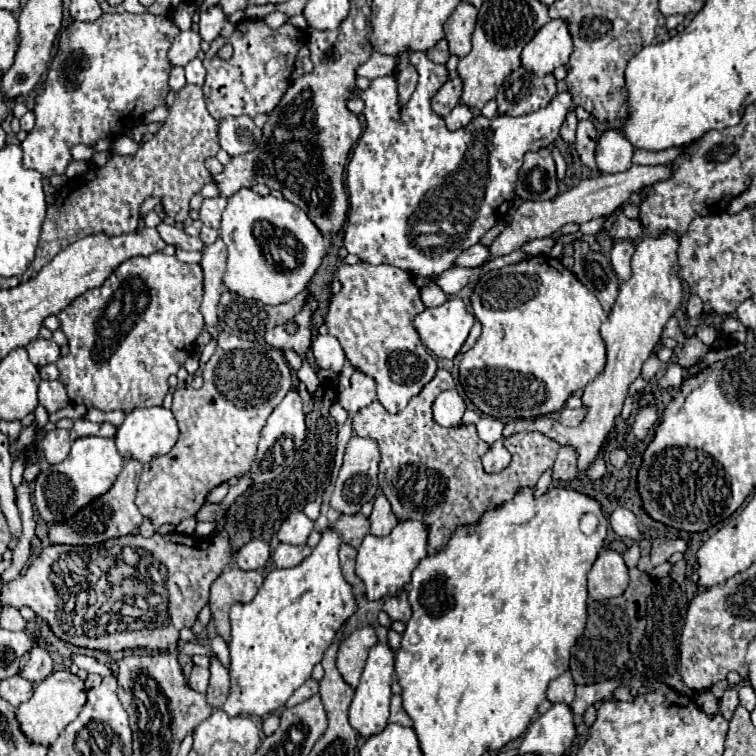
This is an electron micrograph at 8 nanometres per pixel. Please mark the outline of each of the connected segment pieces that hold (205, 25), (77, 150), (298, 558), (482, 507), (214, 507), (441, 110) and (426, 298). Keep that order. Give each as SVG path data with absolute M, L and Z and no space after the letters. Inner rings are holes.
M212 6L212 8L204 10L204 12L200 14L200 22L198 22L202 40L212 42L214 38L218 38L224 22L226 22L226 16L224 16L224 12L222 12L220 6Z
M78 144L72 148L72 156L76 160L82 160L82 162L90 162L92 156L94 156L94 148L92 146L84 146L84 144Z
M280 542L272 550L272 560L276 568L292 568L292 566L298 566L308 554L310 554L310 548L306 544L292 546L292 544Z
M438 370L436 376L416 394L404 412L390 414L378 400L362 408L354 416L354 432L362 438L374 438L380 444L380 486L392 504L398 520L424 520L430 536L430 552L444 548L444 540L458 526L476 524L488 508L512 500L520 488L532 488L538 478L552 468L560 446L540 432L518 432L504 440L512 462L500 474L486 474L480 458L488 452L474 426L442 428L432 418L432 402L444 390L454 388L454 378L448 370Z
M244 478L244 480L240 480L236 486L230 486L228 494L224 496L224 500L222 500L220 504L206 502L194 518L196 518L196 520L202 520L202 522L218 522L218 520L222 520L224 514L226 514L226 510L234 504L234 500L236 500L250 484L252 484L252 480L246 480L246 478Z
M452 78L448 80L432 98L432 108L440 116L448 116L448 112L462 102L462 80Z
M428 282L426 286L422 286L422 302L424 302L424 306L426 308L434 308L434 306L440 306L440 304L444 304L446 302L446 294L440 290L440 286L436 286L436 284L432 284L432 282Z

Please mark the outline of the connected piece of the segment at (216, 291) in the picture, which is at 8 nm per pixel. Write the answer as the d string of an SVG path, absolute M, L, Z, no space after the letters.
M220 238L214 244L206 246L202 252L200 266L204 270L204 300L202 300L200 312L204 316L206 326L218 324L216 306L219 304L222 293L227 290L222 281L226 260L228 260L228 250Z

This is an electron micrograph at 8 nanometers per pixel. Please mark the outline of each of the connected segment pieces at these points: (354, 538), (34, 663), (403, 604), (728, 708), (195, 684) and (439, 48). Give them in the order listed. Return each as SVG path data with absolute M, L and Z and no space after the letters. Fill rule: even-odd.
M352 514L352 516L340 516L338 522L332 524L332 528L342 536L346 544L352 544L354 548L360 546L364 536L370 532L370 522L364 514Z
M34 646L30 650L30 660L26 662L26 666L22 670L22 678L30 680L32 684L38 684L38 682L46 680L50 674L52 674L52 658L50 658L50 654L44 648Z
M400 590L396 596L386 598L384 602L384 612L388 612L388 616L392 620L400 620L400 622L408 622L412 616L410 604L408 604L408 594L404 590Z
M728 686L726 692L724 692L724 696L720 698L720 712L722 712L722 716L726 720L730 720L736 706L738 706L738 692L736 692L736 688Z
M194 666L192 668L192 674L190 674L190 680L188 680L188 686L196 692L206 692L208 688L208 678L210 678L210 672L206 668L200 668L200 666Z
M436 44L434 48L430 48L428 52L428 58L432 60L432 62L436 62L436 64L446 64L446 60L448 60L448 46L446 44Z

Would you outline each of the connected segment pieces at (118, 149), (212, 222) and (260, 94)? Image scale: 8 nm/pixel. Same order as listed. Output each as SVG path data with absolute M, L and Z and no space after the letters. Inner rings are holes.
M120 136L114 142L110 142L110 154L116 154L116 156L128 156L128 154L134 154L136 150L138 150L138 142L134 142L128 136Z
M222 196L204 198L202 208L200 208L200 220L204 222L204 226L210 226L210 228L218 230L224 208L226 208L226 198L222 198Z
M242 20L228 40L214 40L210 44L210 50L206 52L204 68L208 70L208 74L204 84L204 98L208 112L216 120L222 120L224 116L246 114L254 118L256 114L270 114L292 82L294 60L304 44L306 34L288 22L278 30L272 30L264 20ZM226 42L230 42L234 48L230 60L218 58L218 50Z

